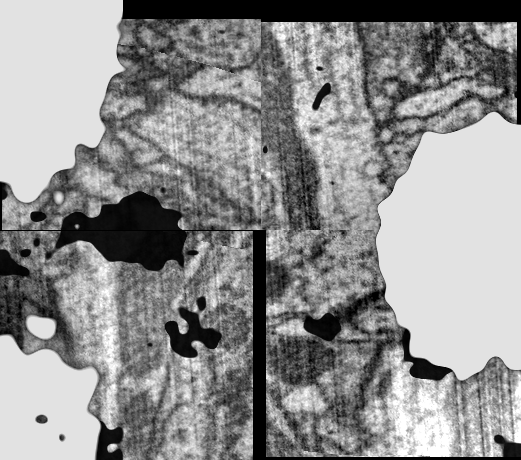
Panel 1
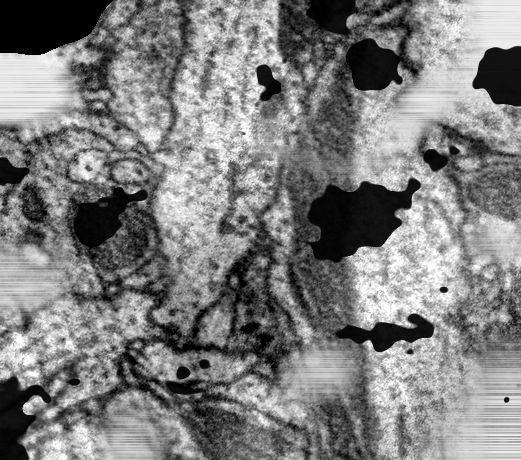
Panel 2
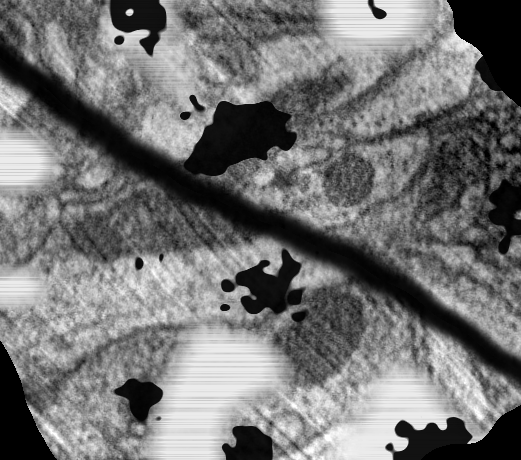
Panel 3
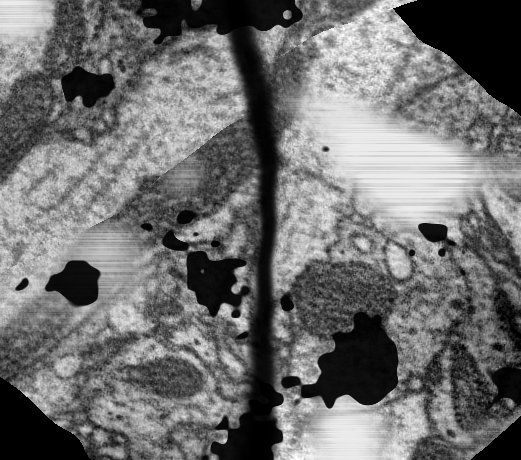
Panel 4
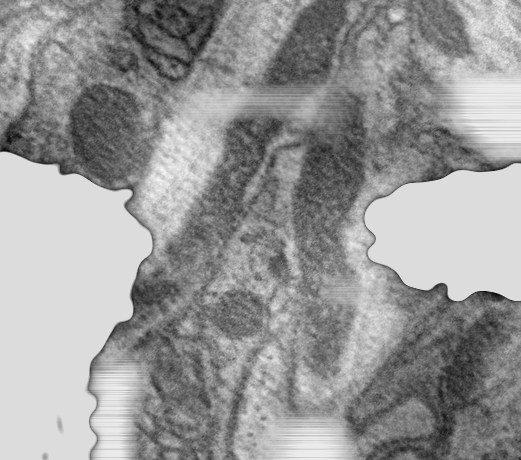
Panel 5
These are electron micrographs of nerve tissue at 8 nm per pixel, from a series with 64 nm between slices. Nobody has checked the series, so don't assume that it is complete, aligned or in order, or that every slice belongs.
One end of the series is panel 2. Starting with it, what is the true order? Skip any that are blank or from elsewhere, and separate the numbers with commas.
2, 4, 1, 5, 3

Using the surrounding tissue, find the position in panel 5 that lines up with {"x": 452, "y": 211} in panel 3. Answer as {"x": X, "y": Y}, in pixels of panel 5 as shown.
{"x": 150, "y": 375}

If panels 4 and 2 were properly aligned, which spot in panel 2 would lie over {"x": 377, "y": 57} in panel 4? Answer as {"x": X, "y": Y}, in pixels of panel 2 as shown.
{"x": 230, "y": 17}

